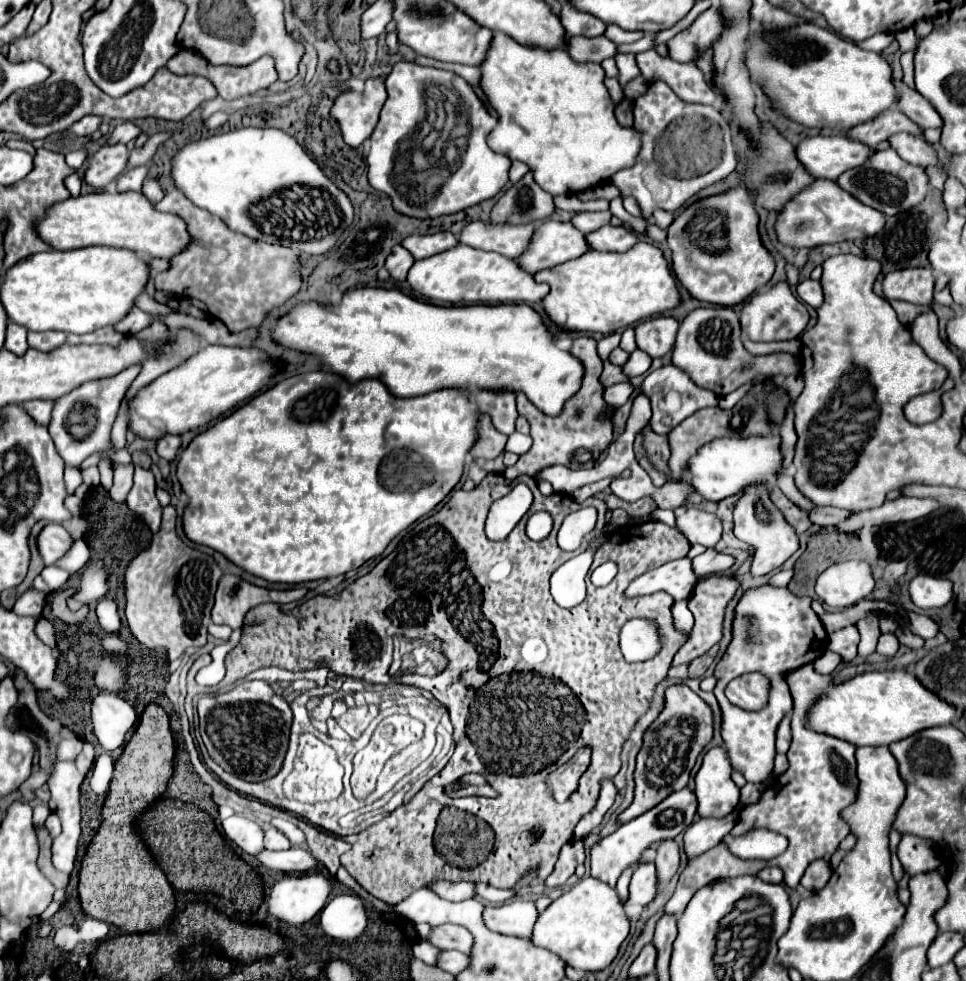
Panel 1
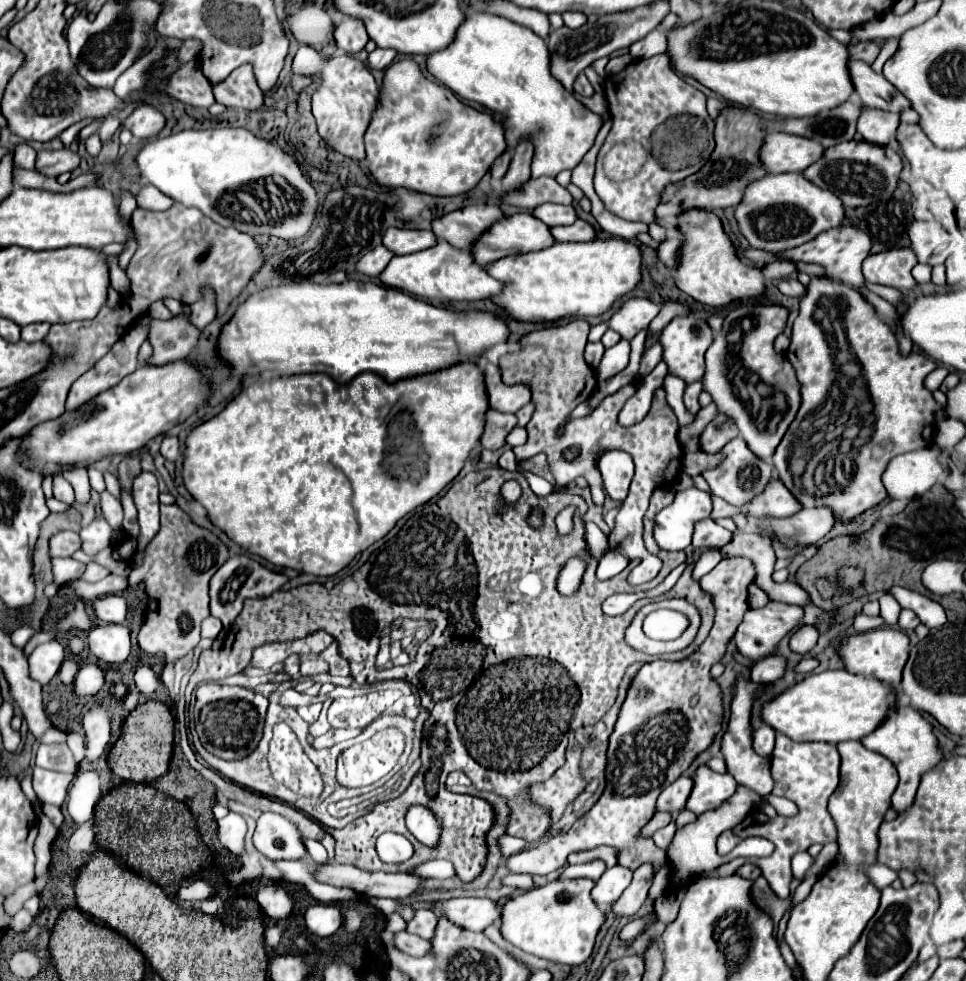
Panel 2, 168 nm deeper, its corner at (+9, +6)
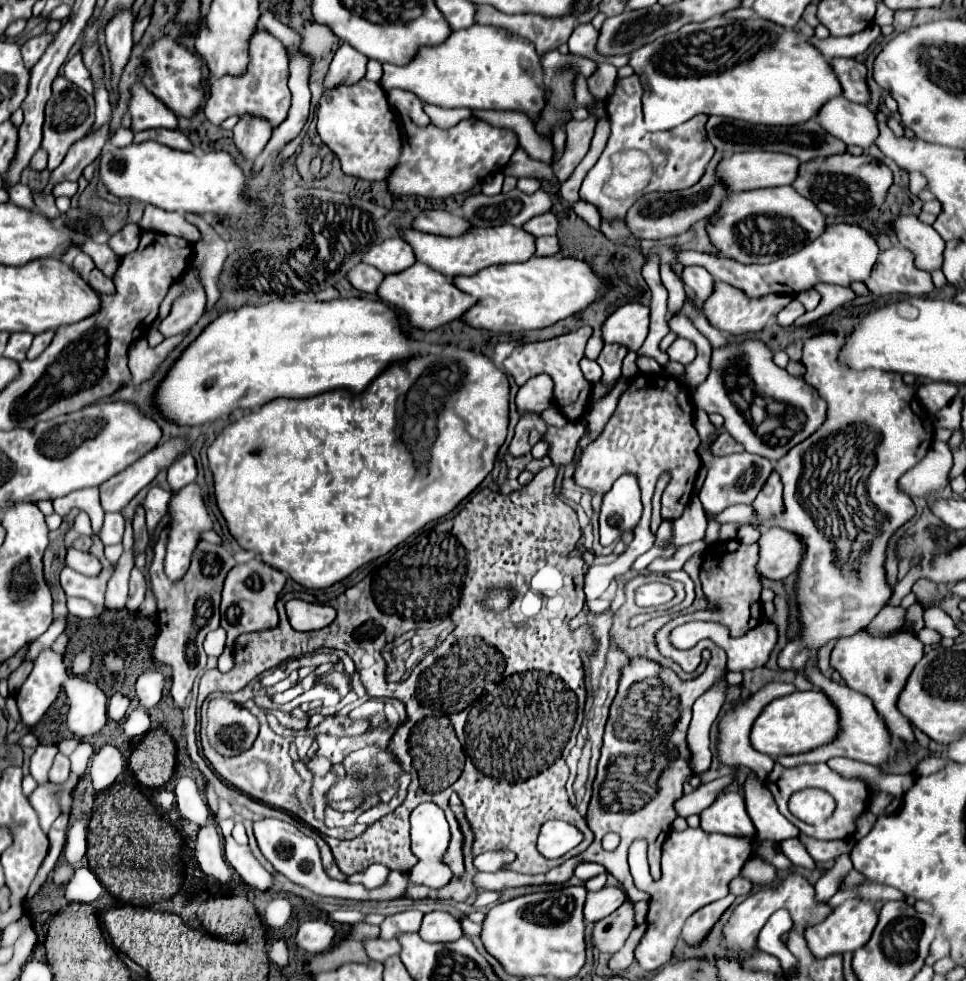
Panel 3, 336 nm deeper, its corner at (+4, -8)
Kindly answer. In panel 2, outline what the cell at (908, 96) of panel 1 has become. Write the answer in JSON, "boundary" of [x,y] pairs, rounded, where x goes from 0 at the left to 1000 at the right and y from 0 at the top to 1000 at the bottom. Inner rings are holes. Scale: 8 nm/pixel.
{"boundary":[[[880,61],[878,73],[884,86],[886,100],[890,100],[894,108],[903,108],[928,116],[940,108],[940,102],[932,98],[930,92],[913,75],[907,75],[896,63]]]}

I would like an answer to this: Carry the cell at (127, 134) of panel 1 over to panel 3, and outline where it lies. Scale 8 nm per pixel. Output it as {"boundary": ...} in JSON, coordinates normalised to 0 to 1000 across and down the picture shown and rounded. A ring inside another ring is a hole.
{"boundary":[[[158,130],[158,133],[148,133],[140,137],[140,143],[163,143],[165,147],[183,151],[183,153],[200,153],[196,141],[185,135],[185,133],[173,133],[173,130]]]}

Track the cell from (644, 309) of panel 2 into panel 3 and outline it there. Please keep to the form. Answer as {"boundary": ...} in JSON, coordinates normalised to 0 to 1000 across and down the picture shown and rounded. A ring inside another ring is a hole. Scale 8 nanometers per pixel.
{"boundary":[[[653,308],[641,312],[624,330],[624,347],[659,359],[672,338],[672,312]]]}

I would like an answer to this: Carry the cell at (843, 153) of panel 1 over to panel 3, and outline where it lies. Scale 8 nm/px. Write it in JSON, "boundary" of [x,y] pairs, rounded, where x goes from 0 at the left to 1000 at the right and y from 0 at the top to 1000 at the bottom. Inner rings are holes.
{"boundary":[[[767,155],[746,163],[742,177],[759,196],[817,190],[825,181],[829,165],[804,155]]]}

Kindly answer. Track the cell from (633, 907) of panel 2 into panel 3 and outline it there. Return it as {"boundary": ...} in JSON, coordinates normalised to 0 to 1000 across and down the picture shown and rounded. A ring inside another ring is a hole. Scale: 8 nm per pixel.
{"boundary":[[[649,917],[635,932],[630,932],[628,936],[616,942],[614,948],[616,966],[622,970],[637,972],[639,968],[645,966],[655,946],[657,946],[657,928],[655,928],[655,919]]]}

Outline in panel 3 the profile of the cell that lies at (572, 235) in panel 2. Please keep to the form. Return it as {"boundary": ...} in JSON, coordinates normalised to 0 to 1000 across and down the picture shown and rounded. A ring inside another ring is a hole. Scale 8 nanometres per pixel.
{"boundary":[[[577,241],[556,243],[556,261],[577,261],[577,259],[579,259]]]}

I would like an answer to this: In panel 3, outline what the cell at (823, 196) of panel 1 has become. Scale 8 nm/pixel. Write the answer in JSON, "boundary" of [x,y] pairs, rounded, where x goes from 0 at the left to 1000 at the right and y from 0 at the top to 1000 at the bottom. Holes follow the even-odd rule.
{"boundary":[[[804,190],[759,196],[746,208],[744,218],[734,224],[732,236],[748,261],[767,269],[796,269],[833,253],[833,249],[840,249],[854,232],[854,218],[842,206],[833,204],[827,196],[821,196],[819,190]]]}

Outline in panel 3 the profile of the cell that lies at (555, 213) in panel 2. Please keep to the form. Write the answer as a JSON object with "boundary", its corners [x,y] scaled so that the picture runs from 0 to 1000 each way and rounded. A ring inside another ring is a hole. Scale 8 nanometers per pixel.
{"boundary":[[[566,216],[562,220],[554,220],[548,224],[541,234],[546,234],[552,241],[575,241],[577,239],[577,220],[572,216]]]}

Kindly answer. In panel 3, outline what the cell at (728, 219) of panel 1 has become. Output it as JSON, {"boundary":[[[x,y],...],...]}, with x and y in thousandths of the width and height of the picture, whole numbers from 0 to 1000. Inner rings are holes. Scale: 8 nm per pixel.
{"boundary":[[[740,285],[738,298],[730,306],[728,316],[730,316],[730,322],[736,328],[736,332],[744,334],[751,340],[765,343],[765,340],[784,340],[784,338],[788,338],[792,334],[792,330],[798,328],[815,310],[817,310],[817,302],[796,300],[796,302],[788,302],[788,304],[775,304],[775,302],[771,302],[771,298],[759,294],[757,290]]]}

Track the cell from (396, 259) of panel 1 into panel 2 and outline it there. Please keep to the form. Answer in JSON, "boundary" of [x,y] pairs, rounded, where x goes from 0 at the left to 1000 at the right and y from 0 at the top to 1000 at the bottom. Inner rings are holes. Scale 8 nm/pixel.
{"boundary":[[[389,251],[389,253],[385,253],[383,257],[379,257],[379,259],[369,267],[366,273],[369,273],[371,277],[379,279],[379,281],[389,283],[389,281],[393,281],[393,277],[398,275],[398,271],[404,267],[406,261],[408,261],[408,259],[406,259],[404,255],[398,255],[398,251]]]}

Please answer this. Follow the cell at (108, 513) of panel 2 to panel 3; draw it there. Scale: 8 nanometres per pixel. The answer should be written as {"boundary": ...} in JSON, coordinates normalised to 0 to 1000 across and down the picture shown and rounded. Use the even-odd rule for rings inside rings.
{"boundary":[[[121,522],[121,524],[109,524],[109,534],[107,534],[107,540],[105,540],[105,550],[107,555],[123,555],[125,548],[127,548],[127,526]]]}

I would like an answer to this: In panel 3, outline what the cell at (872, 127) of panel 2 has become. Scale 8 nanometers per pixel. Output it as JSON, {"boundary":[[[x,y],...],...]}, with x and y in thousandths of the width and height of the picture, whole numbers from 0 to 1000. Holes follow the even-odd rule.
{"boundary":[[[873,98],[858,102],[858,106],[850,110],[848,124],[858,137],[866,139],[879,149],[900,151],[906,147],[910,135],[906,116],[891,106],[875,102]]]}

